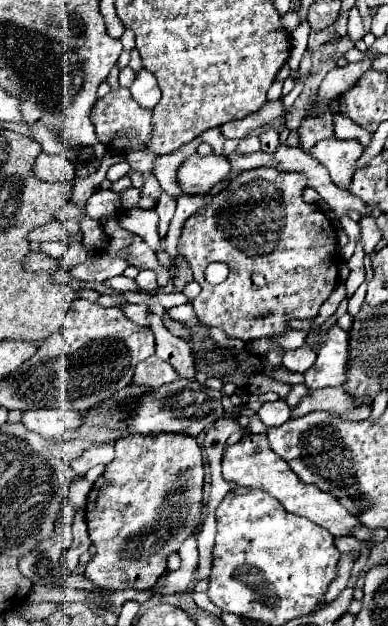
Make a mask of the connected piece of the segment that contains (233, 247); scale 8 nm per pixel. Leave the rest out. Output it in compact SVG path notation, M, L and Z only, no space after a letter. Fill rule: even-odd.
M253 168L239 174L225 190L213 196L207 206L185 220L177 240L177 250L189 262L193 278L203 288L201 294L193 300L193 308L205 326L223 328L231 338L248 342L263 336L281 336L290 330L287 323L289 318L315 318L319 314L321 304L339 284L341 248L337 246L337 232L333 222L317 204L309 204L301 198L307 186L307 176L301 172ZM211 262L229 264L229 276L219 286L211 286L205 280L205 268ZM261 312L271 312L269 320L253 320L253 316Z

